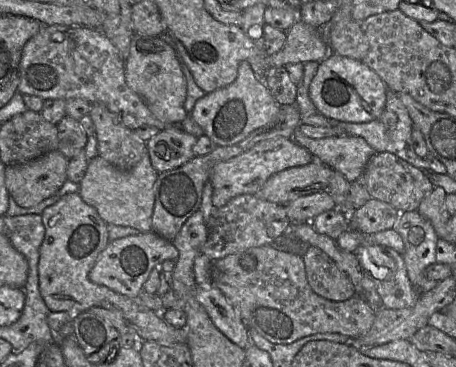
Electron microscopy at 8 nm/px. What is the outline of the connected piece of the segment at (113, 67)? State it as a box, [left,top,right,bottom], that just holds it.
[17,25,176,130]

